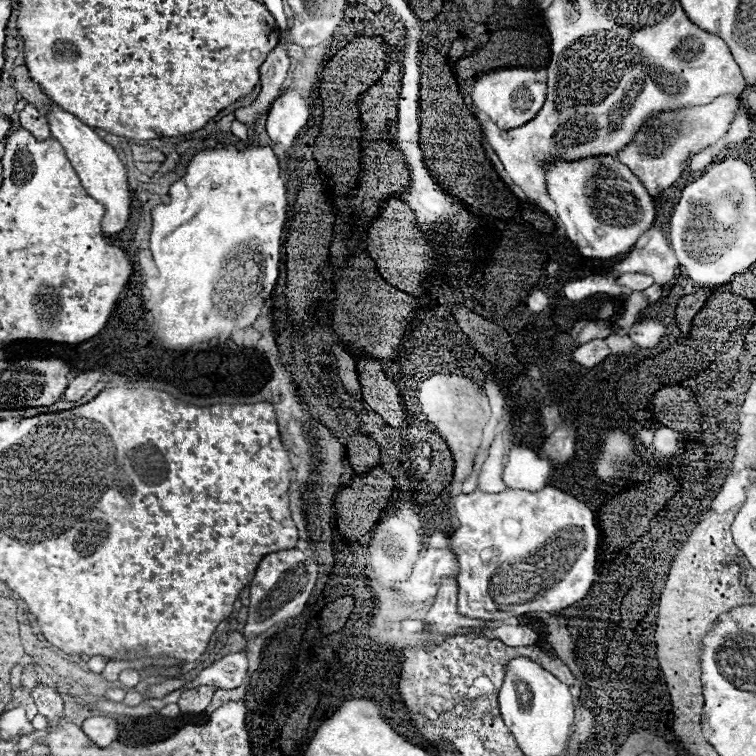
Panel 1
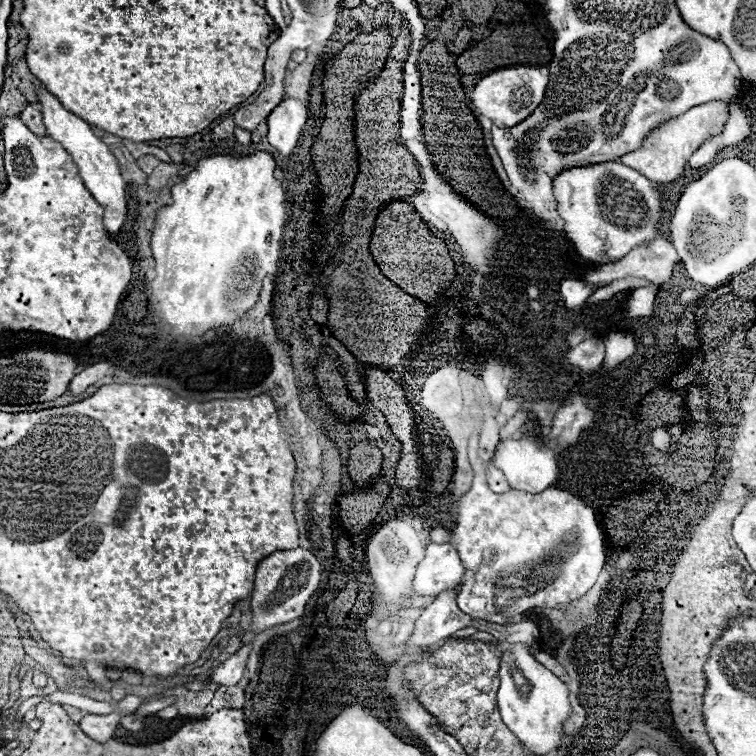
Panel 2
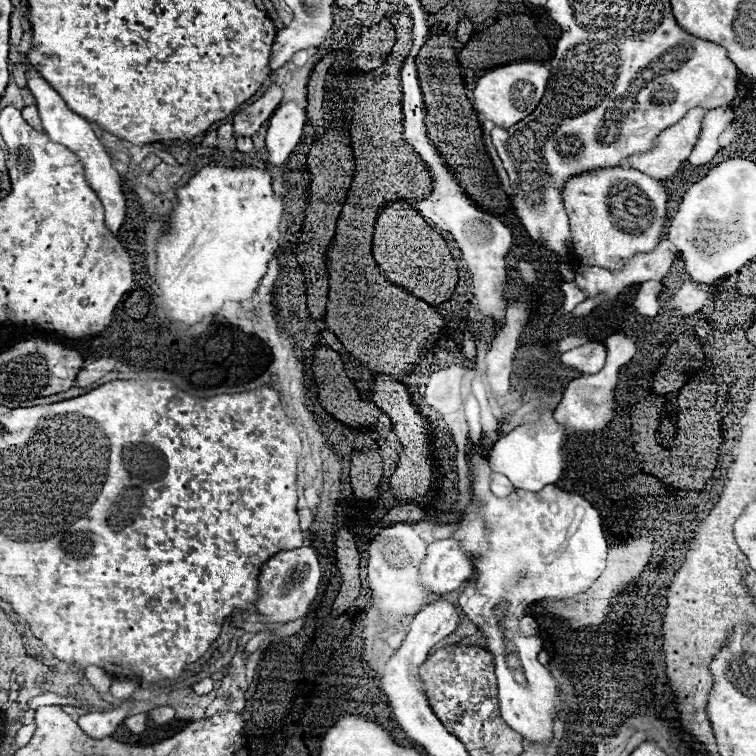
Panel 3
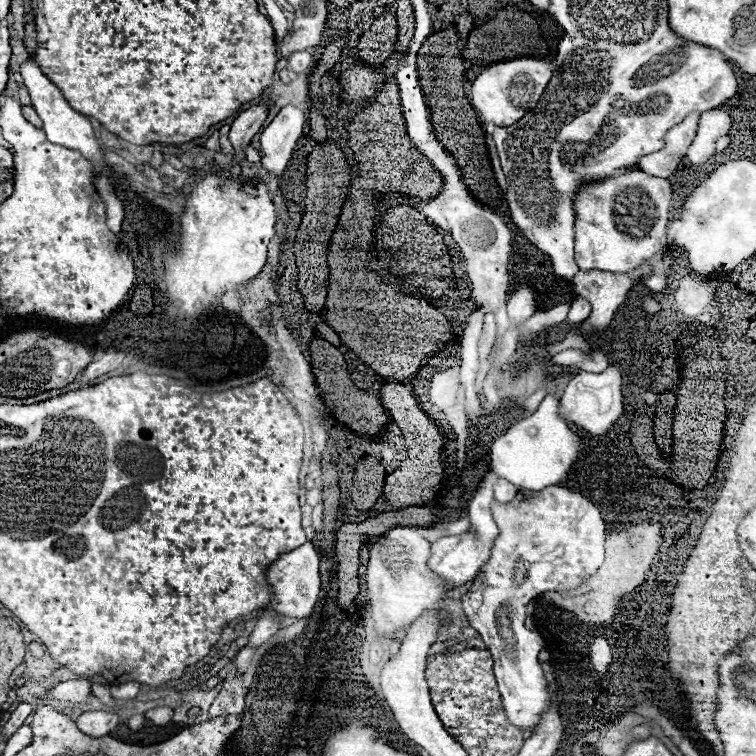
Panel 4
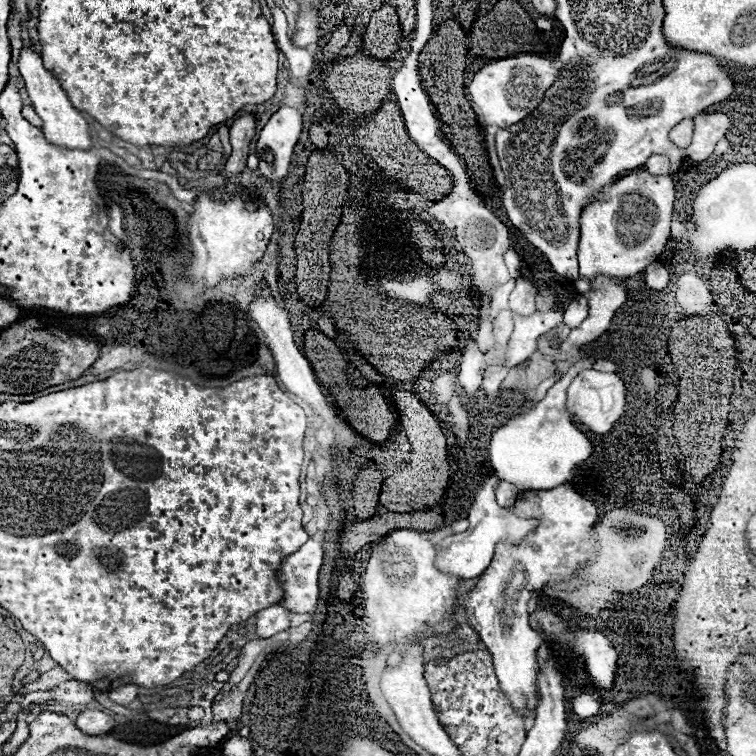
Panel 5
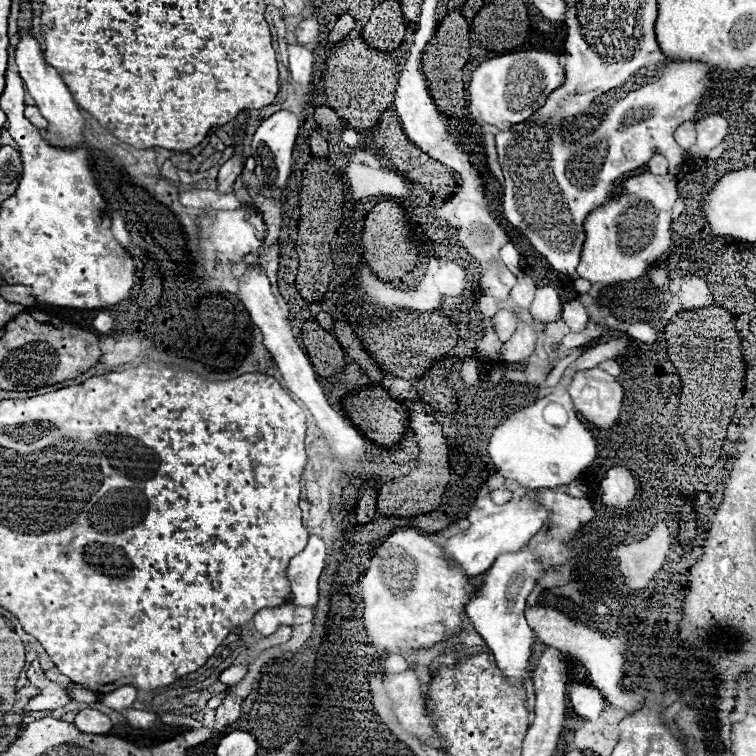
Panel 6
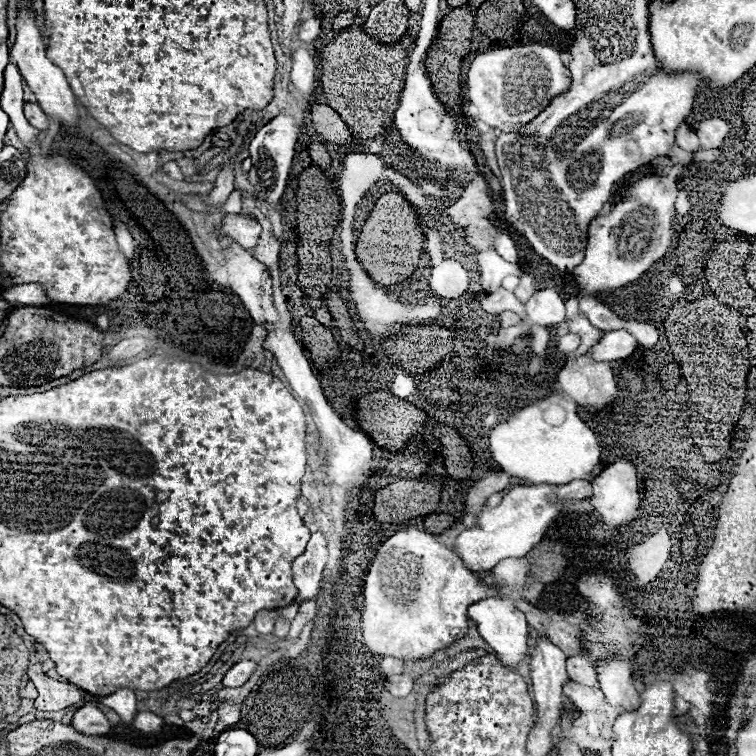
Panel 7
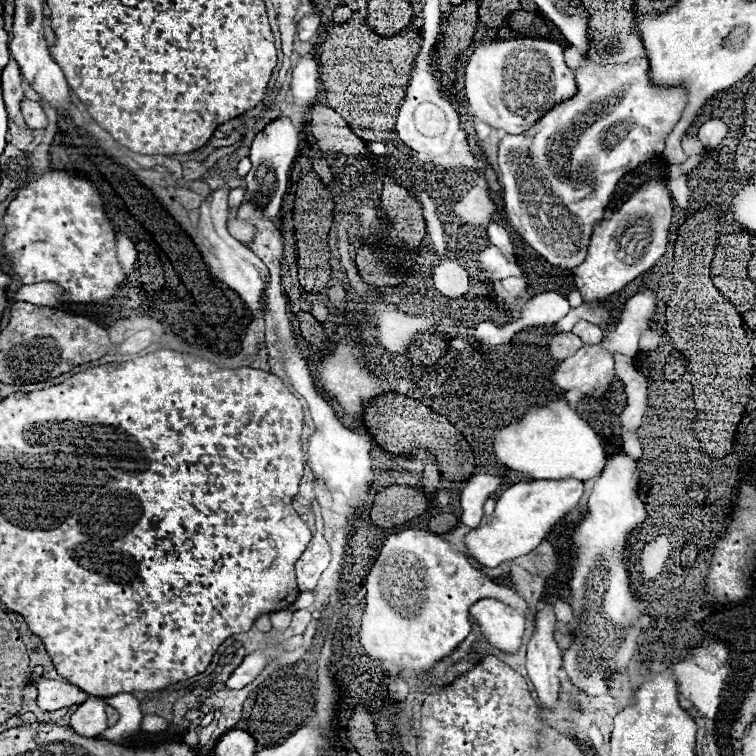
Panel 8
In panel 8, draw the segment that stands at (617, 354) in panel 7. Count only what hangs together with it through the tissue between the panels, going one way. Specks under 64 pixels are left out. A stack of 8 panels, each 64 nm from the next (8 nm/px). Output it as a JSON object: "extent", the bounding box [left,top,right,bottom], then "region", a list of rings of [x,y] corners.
{"extent":[602,288,656,356],"region":[[[644,288],[636,292],[624,306],[620,322],[610,334],[602,340],[610,354],[624,354],[634,356],[638,352],[638,340],[644,330],[650,328],[650,322],[656,316],[656,296],[652,290]]]}

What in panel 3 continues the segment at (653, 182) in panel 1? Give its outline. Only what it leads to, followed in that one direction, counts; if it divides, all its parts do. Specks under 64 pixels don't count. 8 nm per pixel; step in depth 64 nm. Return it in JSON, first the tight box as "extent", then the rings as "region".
{"extent":[628,108,706,180],"region":[[[702,108],[690,110],[680,122],[666,128],[658,136],[656,148],[644,154],[634,154],[632,158],[628,158],[628,164],[648,174],[650,178],[658,178],[658,180],[672,178],[678,172],[680,164],[690,156],[698,140],[698,134],[702,130],[704,114],[706,110]]]}

